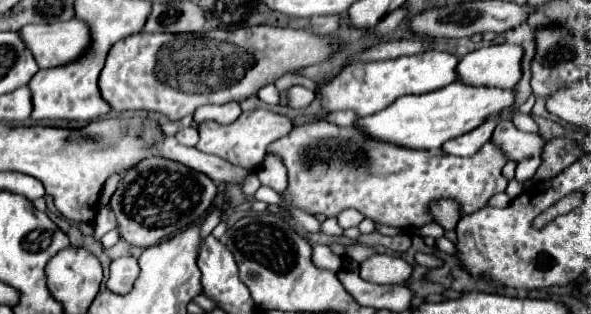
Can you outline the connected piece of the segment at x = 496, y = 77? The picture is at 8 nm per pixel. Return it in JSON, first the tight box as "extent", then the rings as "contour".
{"extent":[457,44,523,88],"contour":[[[491,44],[469,52],[457,66],[459,82],[473,86],[513,88],[521,80],[523,48],[517,44]]]}

